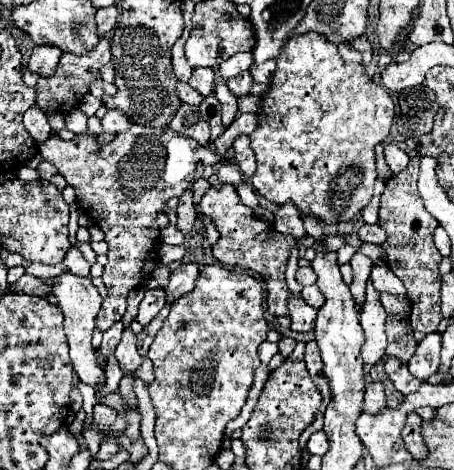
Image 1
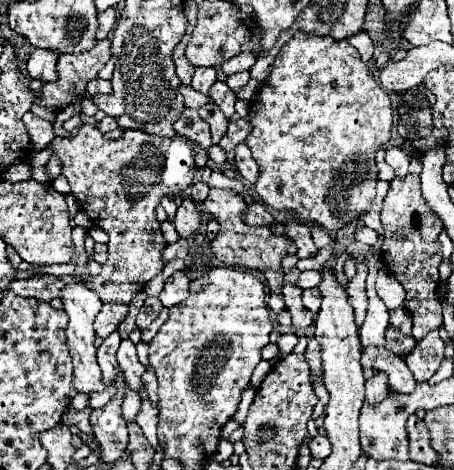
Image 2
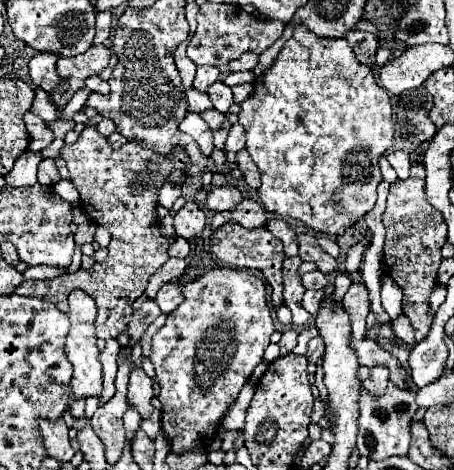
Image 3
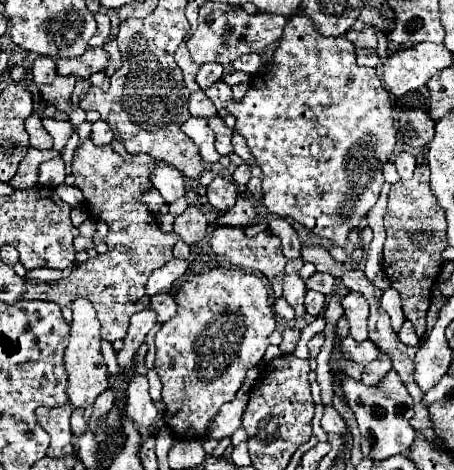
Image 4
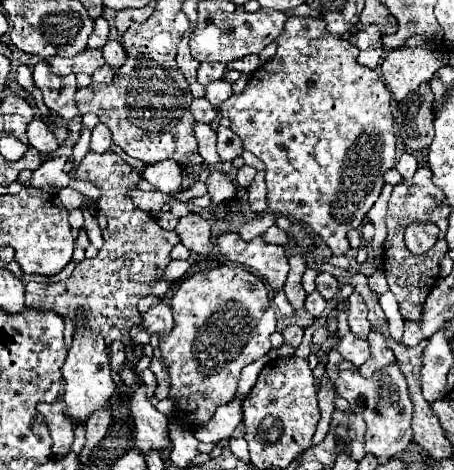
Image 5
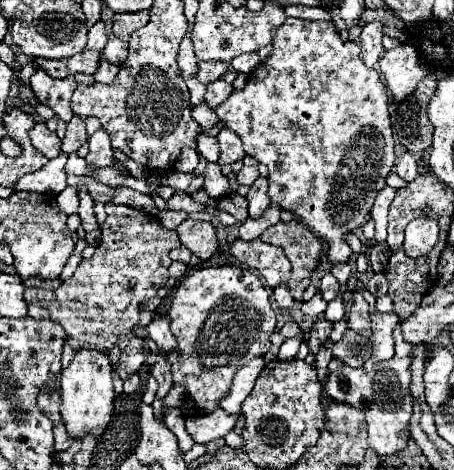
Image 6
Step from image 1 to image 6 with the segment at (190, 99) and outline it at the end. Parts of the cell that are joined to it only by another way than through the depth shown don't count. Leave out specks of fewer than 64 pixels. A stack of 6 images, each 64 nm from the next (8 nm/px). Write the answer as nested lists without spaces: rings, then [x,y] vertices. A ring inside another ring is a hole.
[[[200,104],[200,106],[192,108],[192,118],[200,124],[202,130],[210,130],[218,124],[218,116],[214,114],[214,110],[208,104]]]

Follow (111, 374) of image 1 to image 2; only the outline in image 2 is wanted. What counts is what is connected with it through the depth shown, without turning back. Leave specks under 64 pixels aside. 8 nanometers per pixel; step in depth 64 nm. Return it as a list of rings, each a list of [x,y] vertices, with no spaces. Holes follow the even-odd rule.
[[[114,381],[110,386],[106,386],[103,391],[92,393],[89,399],[91,408],[95,410],[105,405],[116,394],[116,390],[116,382]]]

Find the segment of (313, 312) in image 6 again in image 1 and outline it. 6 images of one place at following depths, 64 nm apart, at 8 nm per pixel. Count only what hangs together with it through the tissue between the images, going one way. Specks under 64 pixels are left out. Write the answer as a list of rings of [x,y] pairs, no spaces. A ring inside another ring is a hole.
[[[306,286],[300,294],[302,294],[304,302],[306,302],[308,306],[312,306],[314,310],[320,310],[320,308],[322,308],[324,296],[322,296],[322,292],[318,290],[318,286]]]

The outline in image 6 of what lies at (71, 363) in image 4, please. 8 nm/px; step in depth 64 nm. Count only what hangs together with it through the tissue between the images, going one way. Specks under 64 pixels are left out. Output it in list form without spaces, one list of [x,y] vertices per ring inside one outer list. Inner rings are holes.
[[[80,350],[76,352],[72,364],[62,372],[60,378],[60,414],[66,424],[68,436],[72,440],[84,438],[92,434],[100,440],[104,434],[104,428],[110,424],[110,416],[114,410],[114,386],[112,386],[112,366],[108,362],[108,356],[98,350]]]

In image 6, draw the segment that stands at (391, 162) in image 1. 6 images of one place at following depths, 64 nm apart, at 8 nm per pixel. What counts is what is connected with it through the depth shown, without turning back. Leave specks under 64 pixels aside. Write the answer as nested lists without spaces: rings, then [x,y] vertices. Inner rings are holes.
[[[406,152],[406,154],[396,162],[394,172],[396,172],[400,178],[404,178],[406,182],[412,182],[412,180],[418,176],[418,162],[416,162],[414,154]]]

